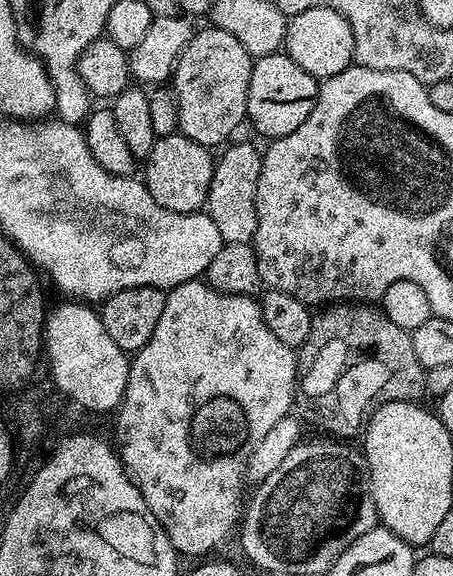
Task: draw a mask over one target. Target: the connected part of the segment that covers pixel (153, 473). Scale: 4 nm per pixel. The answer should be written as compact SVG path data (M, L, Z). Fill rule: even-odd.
M197 279L194 281L187 281L182 283L178 287L167 290L166 293L166 307L162 307L162 316L159 317L158 323L154 326L154 335L150 335L150 339L142 346L141 349L137 349L134 356L131 358L128 367L128 382L126 383L126 391L124 392L124 399L118 406L118 412L116 417L116 441L118 446L118 456L120 461L124 465L126 475L133 483L138 487L138 491L142 495L142 499L146 499L146 507L150 507L150 511L154 511L154 519L158 519L158 523L162 523L162 527L166 531L166 535L170 539L170 543L175 547L177 554L183 555L184 553L188 557L200 557L196 559L204 559L212 553L228 536L233 536L234 530L237 528L238 522L242 516L242 497L240 501L240 488L246 485L246 458L252 449L258 447L258 443L265 438L266 431L270 431L270 427L274 427L274 423L278 423L278 419L289 416L290 410L288 409L292 405L292 396L297 396L298 393L298 353L297 350L290 348L286 343L282 343L282 339L278 339L274 335L274 331L270 331L270 327L266 327L266 319L262 319L262 311L260 310L260 302L256 297L243 297L242 295L230 295L229 293L223 293L218 291L214 287L208 285L207 280Z

